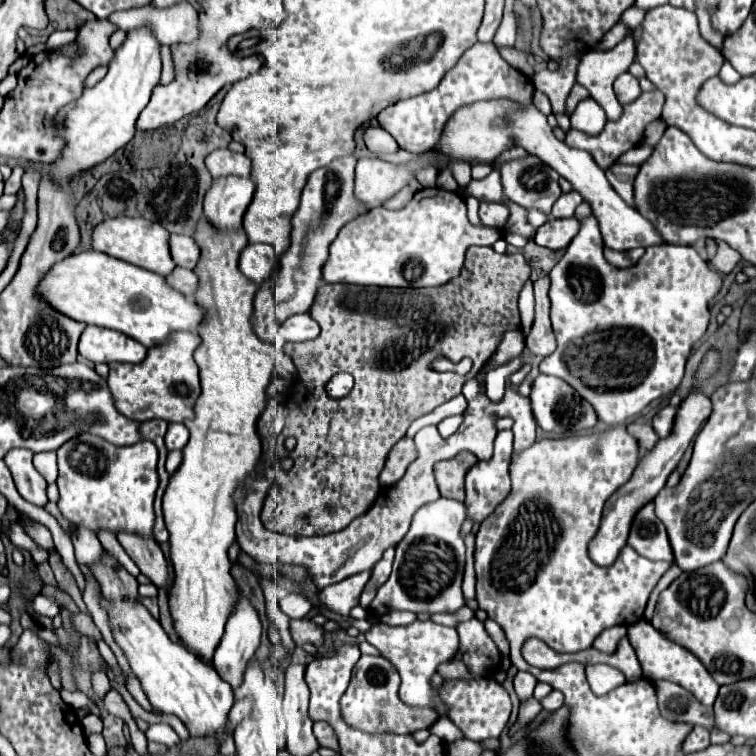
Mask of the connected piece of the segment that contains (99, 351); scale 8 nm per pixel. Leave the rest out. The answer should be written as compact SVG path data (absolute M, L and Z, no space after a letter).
M87 326L79 340L79 354L91 362L129 362L139 364L147 348L129 336L99 326Z

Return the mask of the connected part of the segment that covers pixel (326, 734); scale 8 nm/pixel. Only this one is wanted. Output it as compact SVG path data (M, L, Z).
M315 722L315 724L313 724L313 732L315 732L315 736L317 736L317 740L319 740L321 746L327 746L327 748L331 748L331 750L339 750L339 748L337 748L339 744L337 744L337 740L335 740L335 732L331 732L329 724Z

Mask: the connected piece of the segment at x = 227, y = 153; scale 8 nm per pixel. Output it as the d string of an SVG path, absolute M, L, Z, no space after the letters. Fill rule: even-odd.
M227 148L215 150L207 156L207 168L213 174L213 178L223 176L251 176L251 160L245 154L235 154Z

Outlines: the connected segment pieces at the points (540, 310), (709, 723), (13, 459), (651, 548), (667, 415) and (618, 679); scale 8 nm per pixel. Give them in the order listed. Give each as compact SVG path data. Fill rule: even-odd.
M539 278L533 282L535 286L535 316L533 316L533 326L527 334L525 346L545 358L551 352L555 352L555 334L550 320L550 300L547 298L547 290L549 290L549 280L547 278Z
M655 680L653 682L655 692L657 692L657 702L659 702L659 712L663 718L671 722L685 722L691 726L703 726L711 734L711 744L725 744L729 742L731 736L725 732L719 732L713 722L713 708L703 708L691 692L681 688L675 682L667 680Z
M13 448L11 452L7 452L7 456L3 460L13 474L19 494L27 502L33 502L37 506L45 506L47 482L33 466L33 452L29 448Z
M645 504L633 518L627 544L649 560L673 562L667 532L661 520L655 516L655 504Z
M665 406L661 408L655 418L653 418L653 428L657 432L659 438L667 438L673 432L673 424L675 424L675 416L677 416L677 406Z
M595 664L595 666L591 666L591 672L585 672L585 674L587 674L587 682L591 686L591 692L595 696L603 696L623 682L621 672L609 664Z

